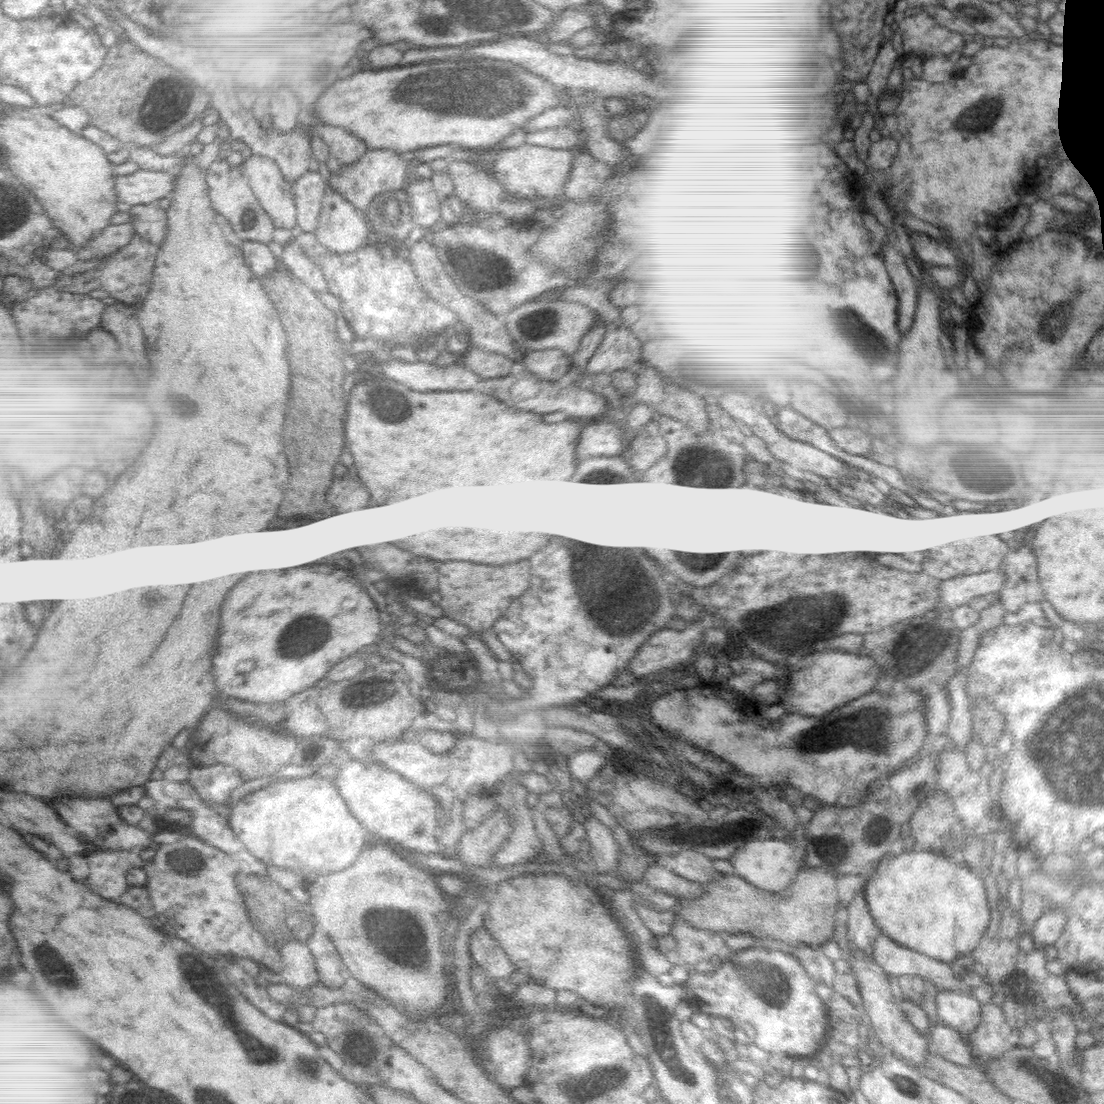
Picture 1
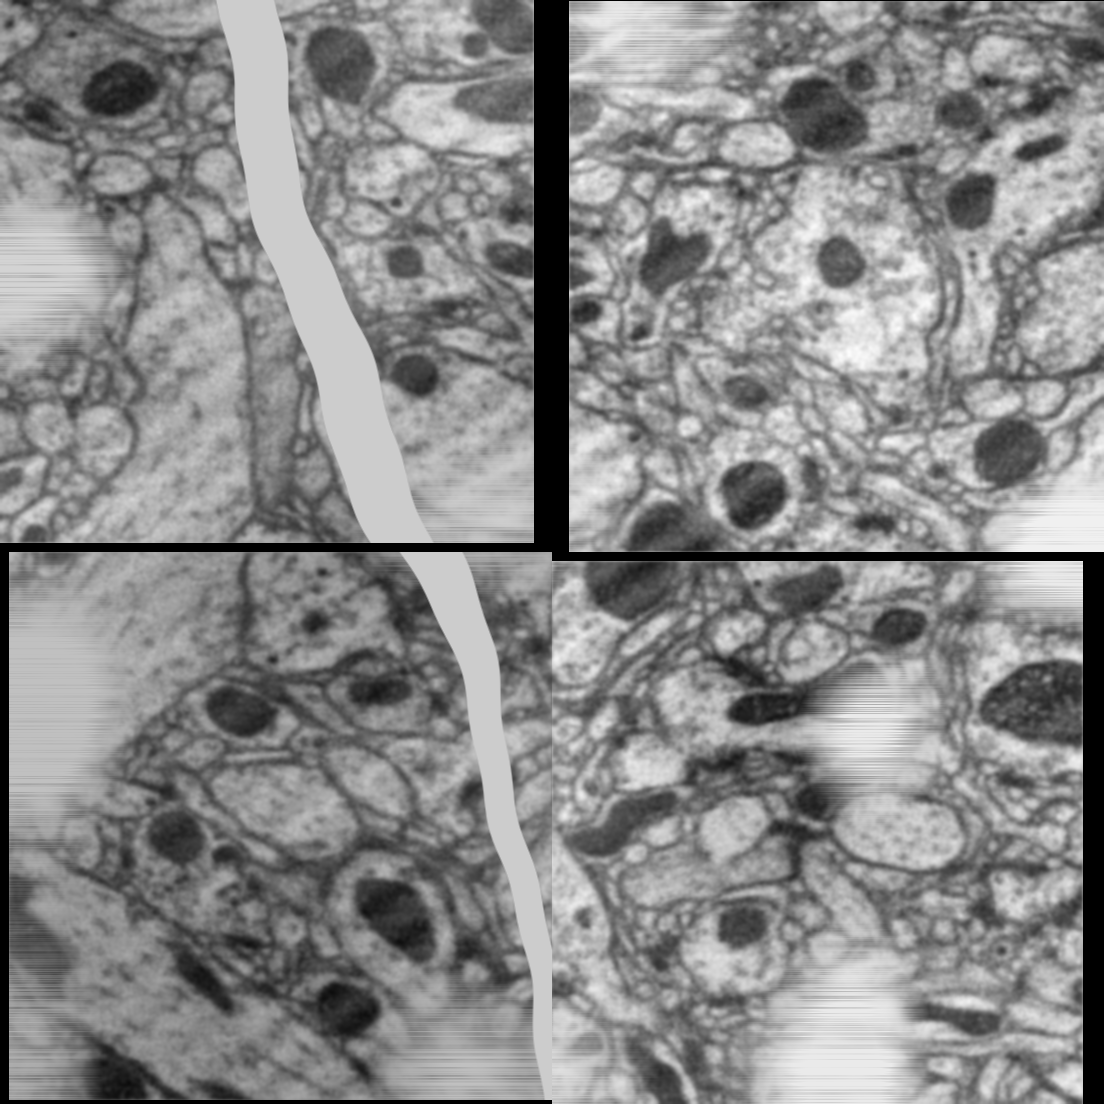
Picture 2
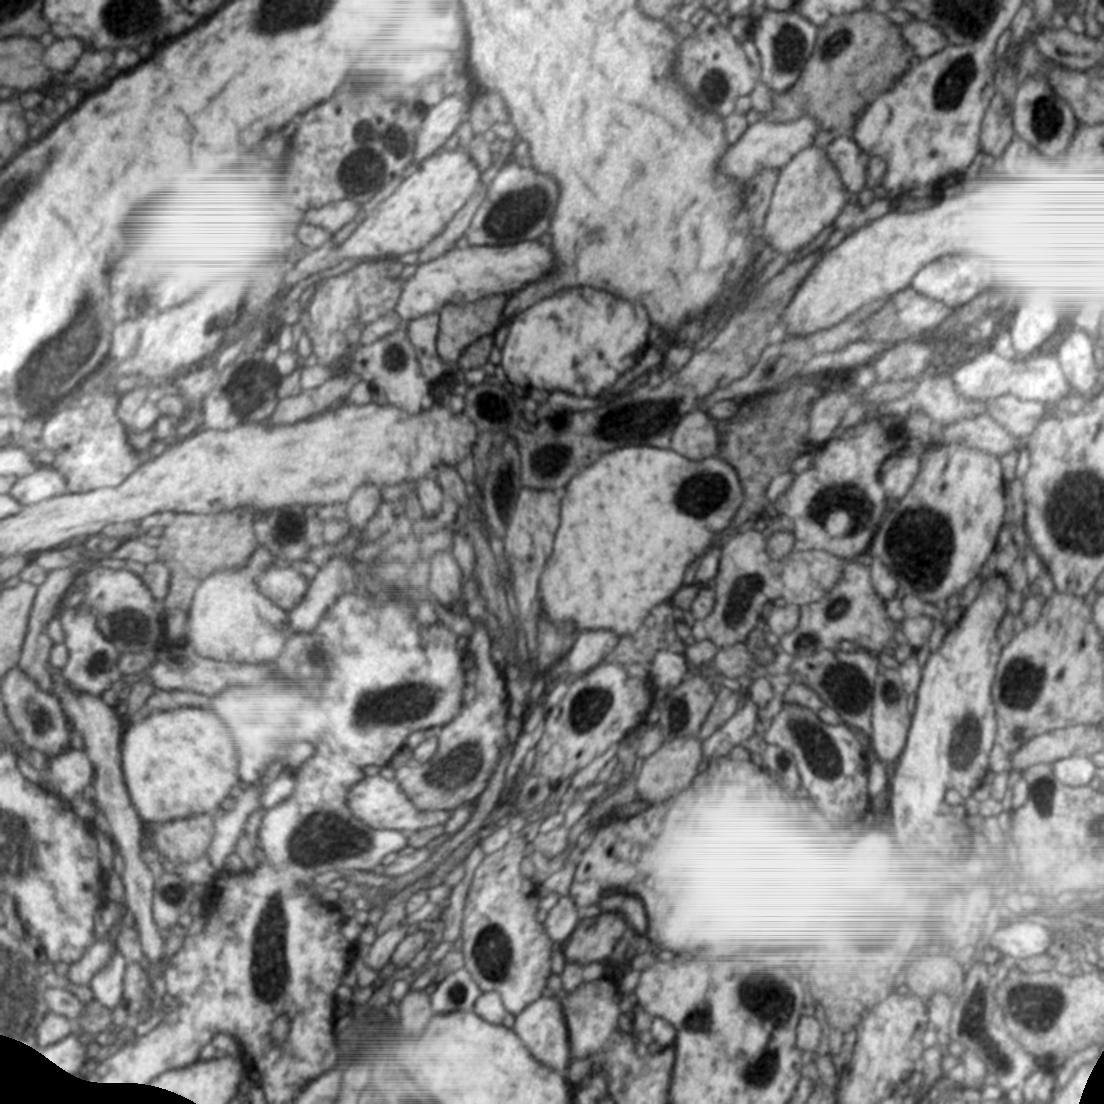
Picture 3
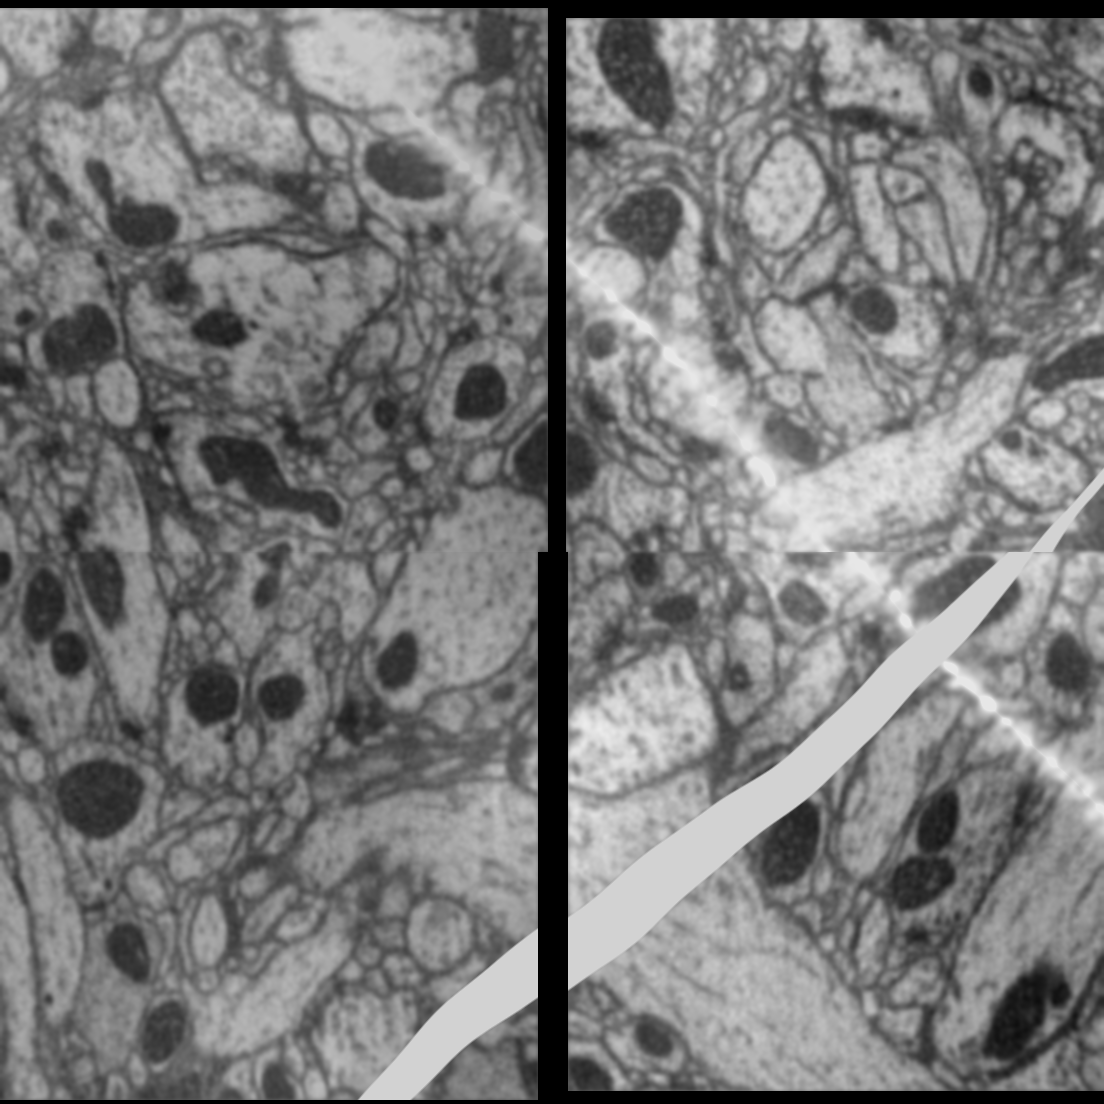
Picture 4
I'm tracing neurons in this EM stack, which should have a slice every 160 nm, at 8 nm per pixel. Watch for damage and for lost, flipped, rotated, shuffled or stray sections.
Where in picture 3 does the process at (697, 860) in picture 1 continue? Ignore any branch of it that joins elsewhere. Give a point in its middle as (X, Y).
(281, 586)

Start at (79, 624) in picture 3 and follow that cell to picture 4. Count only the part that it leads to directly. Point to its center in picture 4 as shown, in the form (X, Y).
(880, 239)

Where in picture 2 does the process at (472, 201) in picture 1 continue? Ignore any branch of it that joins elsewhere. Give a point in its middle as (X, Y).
(494, 183)

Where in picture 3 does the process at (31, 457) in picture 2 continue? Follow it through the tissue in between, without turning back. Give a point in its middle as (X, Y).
(785, 39)

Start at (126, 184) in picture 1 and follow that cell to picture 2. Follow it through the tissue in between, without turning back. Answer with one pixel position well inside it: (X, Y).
(115, 175)

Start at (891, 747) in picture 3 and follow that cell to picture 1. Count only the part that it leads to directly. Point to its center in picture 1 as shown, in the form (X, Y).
(535, 171)

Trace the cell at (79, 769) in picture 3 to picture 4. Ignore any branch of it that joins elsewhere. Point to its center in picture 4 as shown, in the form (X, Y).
(866, 144)

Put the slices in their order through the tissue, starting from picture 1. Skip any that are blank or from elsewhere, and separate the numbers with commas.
1, 2, 4, 3

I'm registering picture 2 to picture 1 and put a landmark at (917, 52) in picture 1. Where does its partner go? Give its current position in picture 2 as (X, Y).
(995, 72)

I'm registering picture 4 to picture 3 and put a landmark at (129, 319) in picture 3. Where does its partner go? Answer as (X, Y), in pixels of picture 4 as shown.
(1087, 557)

